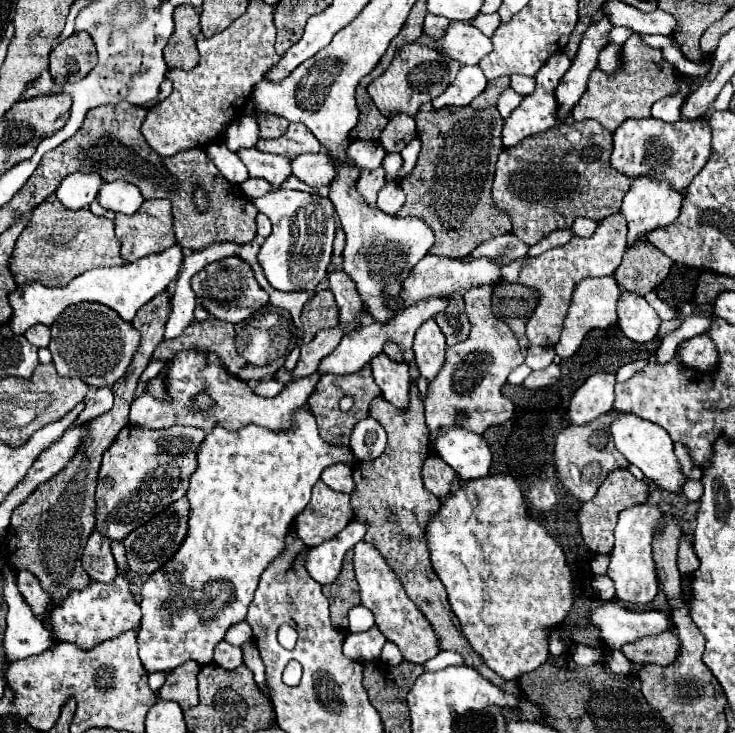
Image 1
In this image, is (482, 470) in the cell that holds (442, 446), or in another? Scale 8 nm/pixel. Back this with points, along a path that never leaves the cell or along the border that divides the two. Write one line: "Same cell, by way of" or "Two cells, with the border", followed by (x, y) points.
Same cell, by way of (480, 469)

